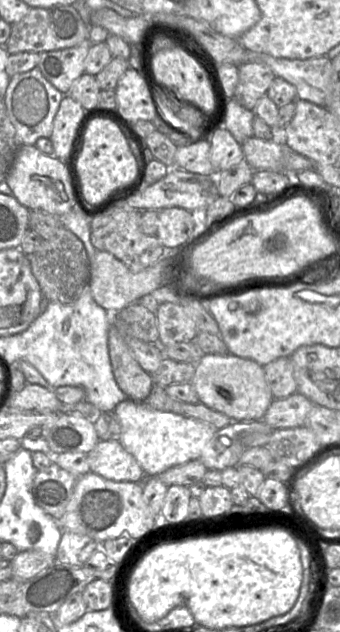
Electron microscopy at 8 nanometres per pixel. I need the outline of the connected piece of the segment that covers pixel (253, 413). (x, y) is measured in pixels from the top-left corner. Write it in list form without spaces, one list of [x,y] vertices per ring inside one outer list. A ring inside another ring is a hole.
[[[229,353],[204,354],[196,365],[191,384],[200,403],[237,422],[262,420],[274,400],[263,366]]]

